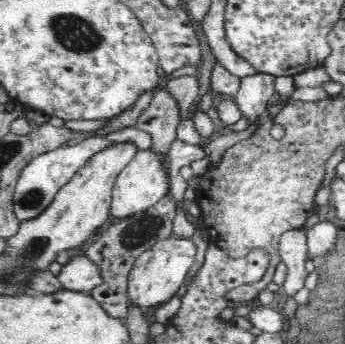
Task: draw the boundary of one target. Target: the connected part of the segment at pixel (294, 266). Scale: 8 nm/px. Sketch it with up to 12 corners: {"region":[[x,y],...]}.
{"region":[[303,229],[280,235],[275,255],[288,269],[283,297],[305,287],[309,275]]}

